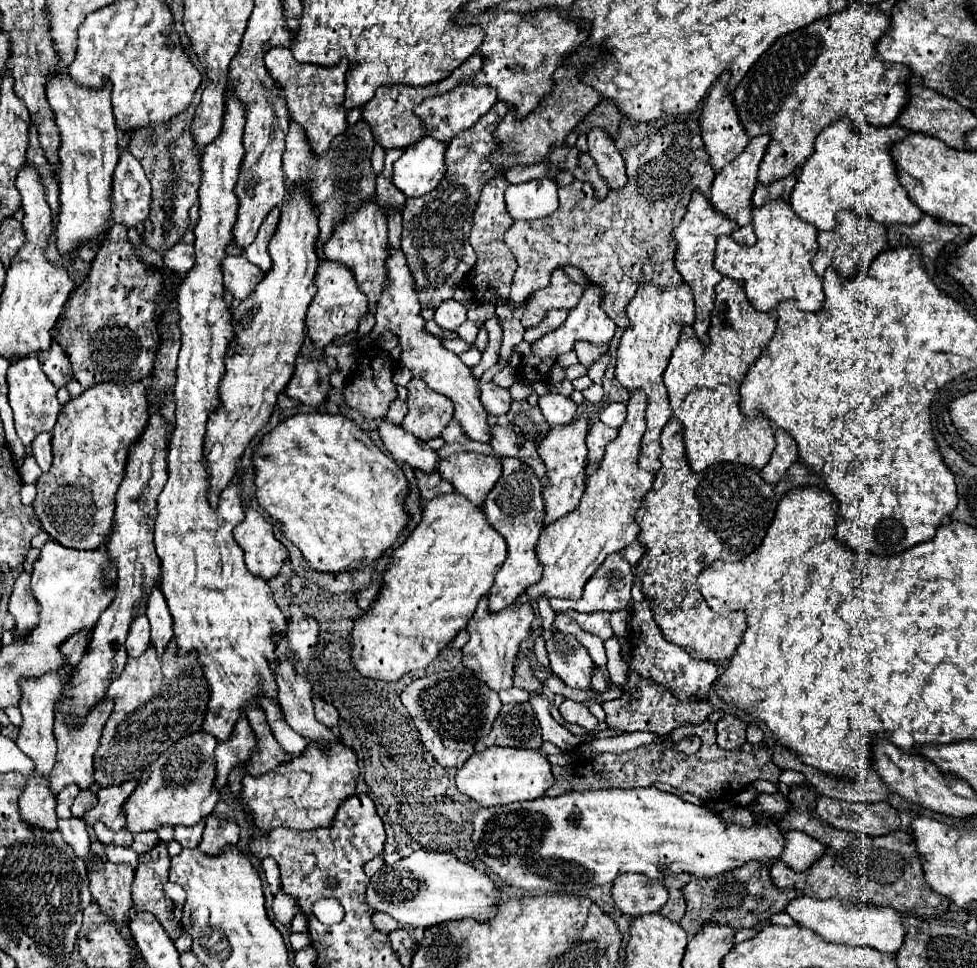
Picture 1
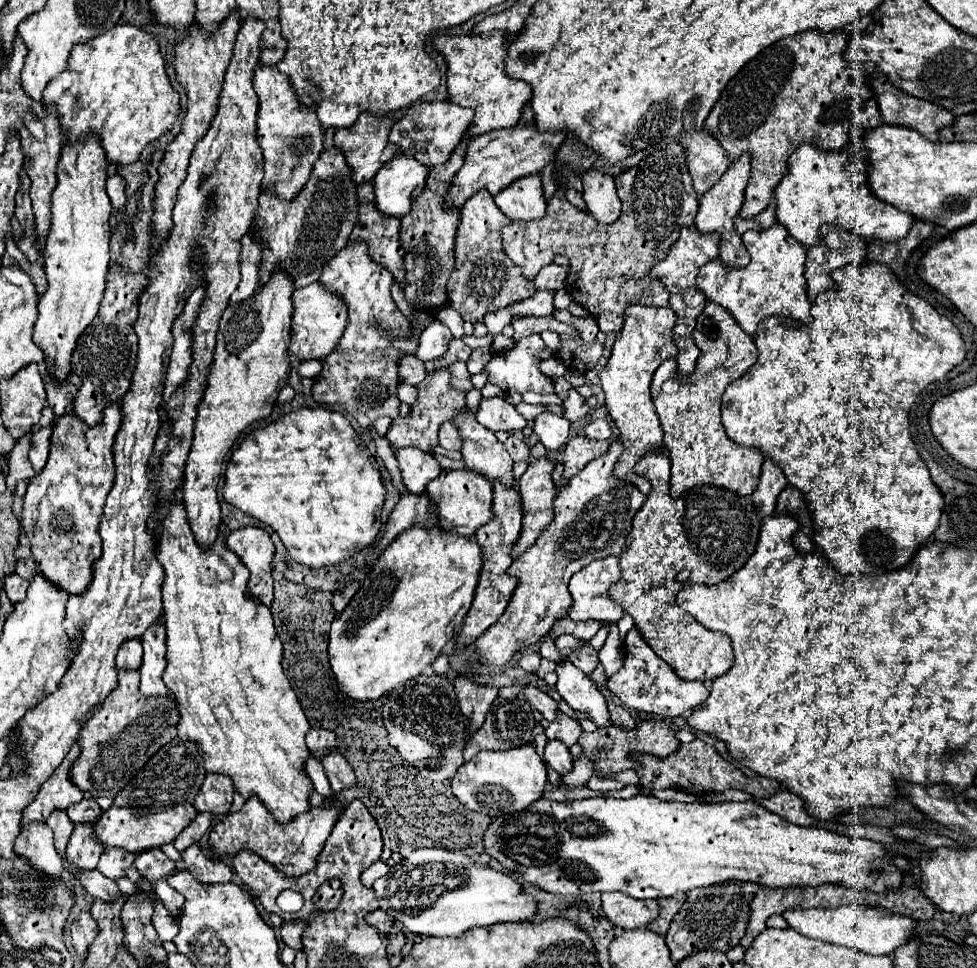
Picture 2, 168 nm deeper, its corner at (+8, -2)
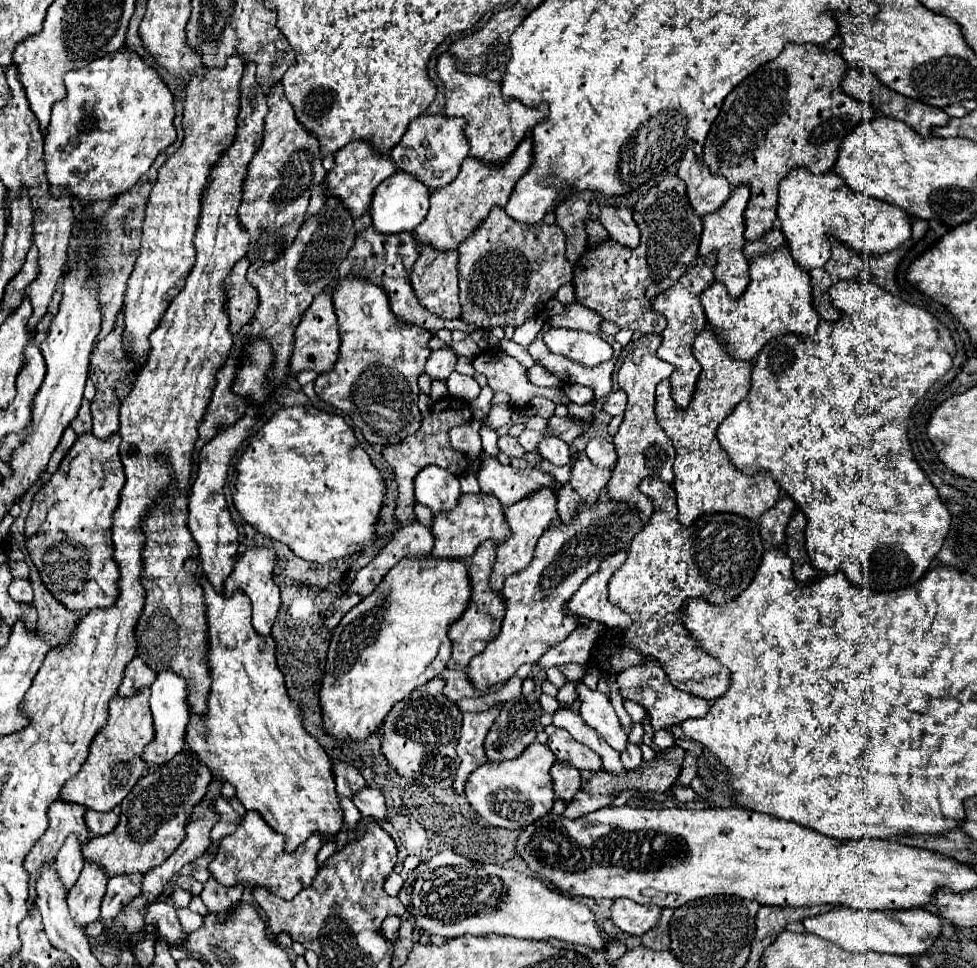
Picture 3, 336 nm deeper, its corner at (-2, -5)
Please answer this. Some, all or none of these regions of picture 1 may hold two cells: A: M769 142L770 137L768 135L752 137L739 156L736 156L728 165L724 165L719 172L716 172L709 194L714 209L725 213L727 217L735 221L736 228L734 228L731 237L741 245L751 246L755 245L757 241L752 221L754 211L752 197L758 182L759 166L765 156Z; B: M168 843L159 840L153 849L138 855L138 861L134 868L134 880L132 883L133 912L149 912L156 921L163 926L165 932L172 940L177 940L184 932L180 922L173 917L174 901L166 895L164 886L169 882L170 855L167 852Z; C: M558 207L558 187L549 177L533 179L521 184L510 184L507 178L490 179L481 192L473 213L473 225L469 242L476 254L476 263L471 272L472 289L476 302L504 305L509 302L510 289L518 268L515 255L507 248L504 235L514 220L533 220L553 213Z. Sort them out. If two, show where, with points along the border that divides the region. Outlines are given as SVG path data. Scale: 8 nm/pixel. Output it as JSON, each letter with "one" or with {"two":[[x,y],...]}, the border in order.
{"A":"one","B":"one","C":{"two":[[510,184],[504,190],[503,197],[506,211],[513,220]]}}

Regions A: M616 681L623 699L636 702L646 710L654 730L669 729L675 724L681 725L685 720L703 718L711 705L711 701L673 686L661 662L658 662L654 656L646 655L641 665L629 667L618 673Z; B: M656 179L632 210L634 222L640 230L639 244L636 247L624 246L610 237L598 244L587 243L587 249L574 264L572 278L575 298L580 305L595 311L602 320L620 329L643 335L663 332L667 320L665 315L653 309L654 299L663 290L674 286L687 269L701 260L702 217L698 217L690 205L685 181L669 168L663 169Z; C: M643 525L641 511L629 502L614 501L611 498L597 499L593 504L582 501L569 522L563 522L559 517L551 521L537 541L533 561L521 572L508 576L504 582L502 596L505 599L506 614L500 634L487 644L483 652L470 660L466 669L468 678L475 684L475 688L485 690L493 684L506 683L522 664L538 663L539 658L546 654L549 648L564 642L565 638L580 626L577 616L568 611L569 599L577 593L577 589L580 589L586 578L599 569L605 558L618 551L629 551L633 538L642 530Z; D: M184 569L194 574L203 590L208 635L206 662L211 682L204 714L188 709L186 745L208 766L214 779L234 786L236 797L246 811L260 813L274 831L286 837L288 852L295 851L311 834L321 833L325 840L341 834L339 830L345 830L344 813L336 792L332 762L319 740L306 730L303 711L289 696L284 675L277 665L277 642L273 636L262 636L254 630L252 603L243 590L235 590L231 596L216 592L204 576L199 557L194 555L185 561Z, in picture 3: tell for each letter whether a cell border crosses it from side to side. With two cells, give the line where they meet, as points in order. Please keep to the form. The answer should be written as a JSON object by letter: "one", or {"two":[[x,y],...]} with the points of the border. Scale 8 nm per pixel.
{"A":"one","B":"one","C":"one","D":"one"}

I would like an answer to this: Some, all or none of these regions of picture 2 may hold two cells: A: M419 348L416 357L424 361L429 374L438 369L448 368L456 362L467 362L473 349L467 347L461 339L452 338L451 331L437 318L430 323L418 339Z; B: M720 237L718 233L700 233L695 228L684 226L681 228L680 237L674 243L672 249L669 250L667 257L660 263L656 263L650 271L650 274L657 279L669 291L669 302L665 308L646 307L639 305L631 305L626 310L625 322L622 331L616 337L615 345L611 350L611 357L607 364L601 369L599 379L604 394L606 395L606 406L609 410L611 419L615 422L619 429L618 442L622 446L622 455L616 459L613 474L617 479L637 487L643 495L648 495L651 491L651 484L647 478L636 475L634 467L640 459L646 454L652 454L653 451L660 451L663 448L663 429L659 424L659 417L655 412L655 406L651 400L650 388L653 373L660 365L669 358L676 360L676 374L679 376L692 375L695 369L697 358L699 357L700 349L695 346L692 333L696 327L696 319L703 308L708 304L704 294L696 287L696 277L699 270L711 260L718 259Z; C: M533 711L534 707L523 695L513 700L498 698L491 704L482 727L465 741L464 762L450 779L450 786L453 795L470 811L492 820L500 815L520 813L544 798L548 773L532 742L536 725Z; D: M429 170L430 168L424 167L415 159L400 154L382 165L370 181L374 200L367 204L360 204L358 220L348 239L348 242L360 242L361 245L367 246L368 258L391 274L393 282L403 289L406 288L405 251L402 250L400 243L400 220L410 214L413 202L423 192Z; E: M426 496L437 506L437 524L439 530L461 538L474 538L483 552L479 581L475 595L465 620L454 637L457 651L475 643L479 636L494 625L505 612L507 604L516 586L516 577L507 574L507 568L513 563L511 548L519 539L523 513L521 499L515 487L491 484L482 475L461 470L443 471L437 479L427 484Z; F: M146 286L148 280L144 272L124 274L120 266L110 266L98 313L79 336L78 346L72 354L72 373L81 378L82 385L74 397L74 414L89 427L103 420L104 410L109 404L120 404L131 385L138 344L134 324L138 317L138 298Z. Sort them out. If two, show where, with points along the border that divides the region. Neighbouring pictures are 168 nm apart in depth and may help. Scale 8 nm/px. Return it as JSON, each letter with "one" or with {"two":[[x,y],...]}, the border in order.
{"A":{"two":[[452,338],[448,343],[446,353],[442,357],[424,362]]},"B":{"two":[[668,305],[675,316],[671,335],[672,342],[677,349],[675,357]]},"C":{"two":[[531,741],[505,750],[483,750],[464,762]]},"D":{"two":[[373,201],[375,208],[380,213],[388,217],[400,219]]},"E":{"two":[[493,484],[492,518],[474,532],[474,537]]},"F":"one"}

